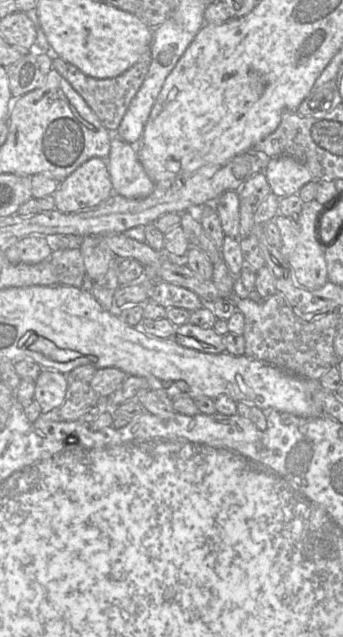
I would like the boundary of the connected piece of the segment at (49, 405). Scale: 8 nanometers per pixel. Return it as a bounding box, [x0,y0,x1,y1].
[34,370,67,415]

